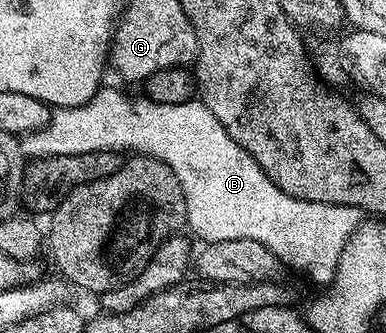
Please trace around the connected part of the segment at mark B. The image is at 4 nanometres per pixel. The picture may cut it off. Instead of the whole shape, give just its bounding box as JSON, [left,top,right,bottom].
[19,86,362,285]

